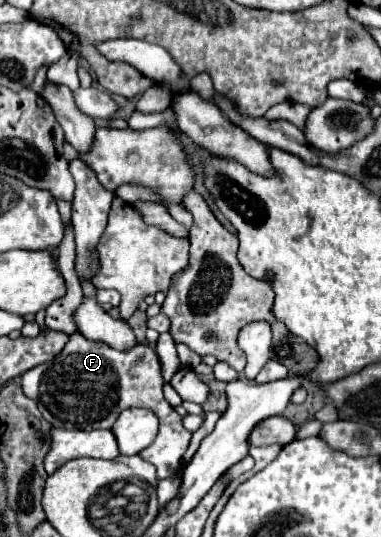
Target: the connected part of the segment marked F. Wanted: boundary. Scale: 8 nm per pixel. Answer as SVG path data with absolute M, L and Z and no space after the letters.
M71 334L61 354L21 376L21 388L27 398L37 402L43 418L55 428L109 430L117 416L129 406L147 406L149 410L155 410L155 416L159 418L159 434L153 446L139 452L139 456L157 468L159 480L177 470L191 440L191 432L183 428L181 416L163 398L161 364L157 354L145 344L135 344L131 350L115 350L105 342L91 342L81 334Z

